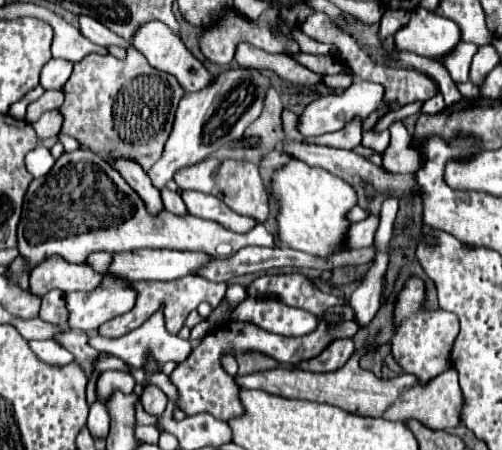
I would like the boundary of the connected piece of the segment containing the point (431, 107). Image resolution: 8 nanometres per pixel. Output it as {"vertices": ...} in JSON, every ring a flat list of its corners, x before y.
{"vertices":[[433,79,432,81,437,88,437,93,434,97,424,102,421,108,421,112,427,113,427,114,436,114,437,112,441,112,446,108,446,104,444,102,442,94,439,91,436,81]]}

